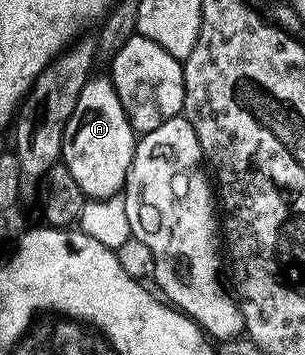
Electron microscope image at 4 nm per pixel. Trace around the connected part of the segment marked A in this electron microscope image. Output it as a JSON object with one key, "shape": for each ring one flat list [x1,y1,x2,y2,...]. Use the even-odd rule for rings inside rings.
{"shape":[[92,76,85,87,81,87,77,107,65,127,61,158,73,179,77,179,84,198,114,197,126,186,136,140,137,134,121,107,121,99,117,99,110,76]]}

